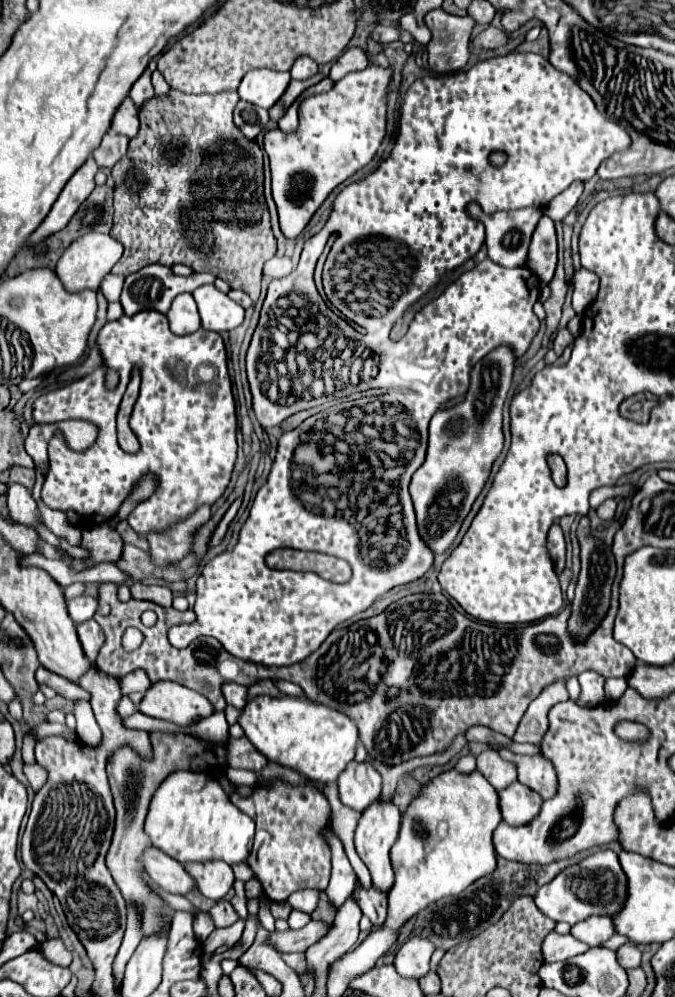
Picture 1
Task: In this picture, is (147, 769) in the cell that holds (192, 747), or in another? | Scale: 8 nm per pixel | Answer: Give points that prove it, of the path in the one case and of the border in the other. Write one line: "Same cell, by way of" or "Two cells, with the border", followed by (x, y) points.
Same cell, by way of (169, 761)

